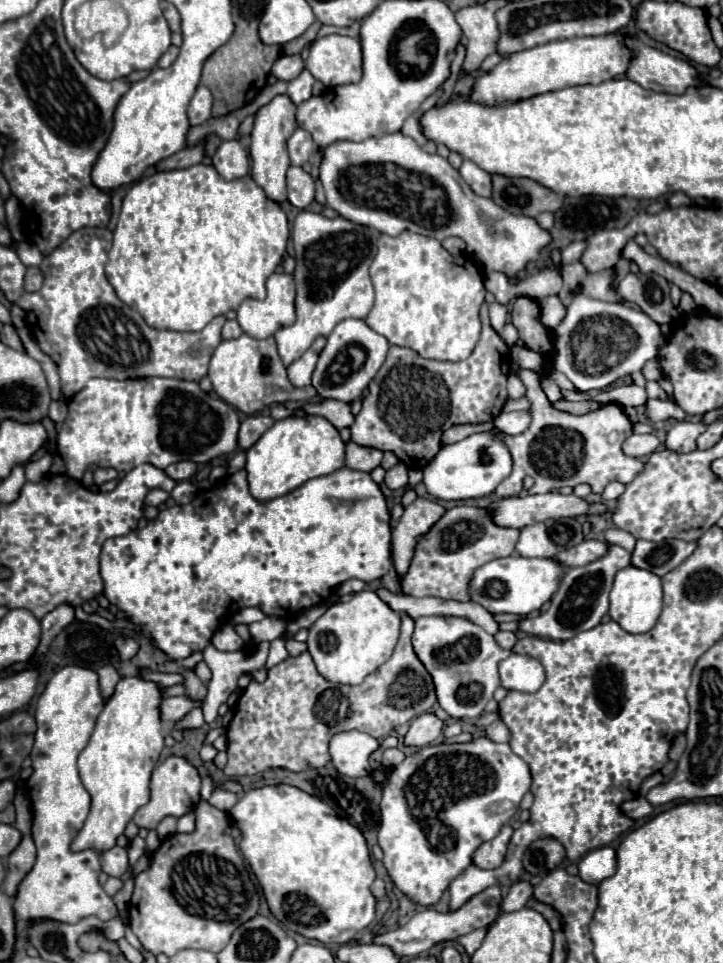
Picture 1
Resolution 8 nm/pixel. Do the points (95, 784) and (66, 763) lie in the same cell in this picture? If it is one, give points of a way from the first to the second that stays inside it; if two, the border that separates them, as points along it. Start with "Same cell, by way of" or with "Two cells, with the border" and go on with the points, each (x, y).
Two cells, with the border (76, 835), (84, 826), (91, 806), (90, 794), (88, 794), (80, 778), (77, 761), (80, 752), (88, 745), (98, 719)

